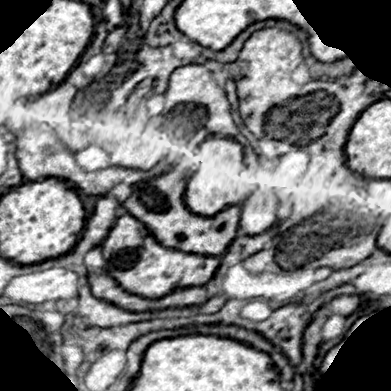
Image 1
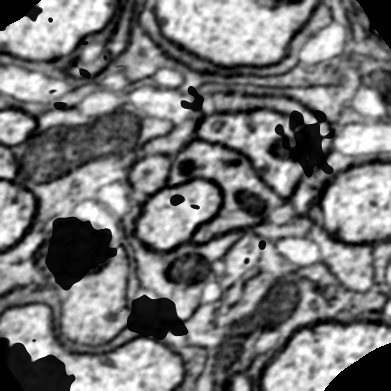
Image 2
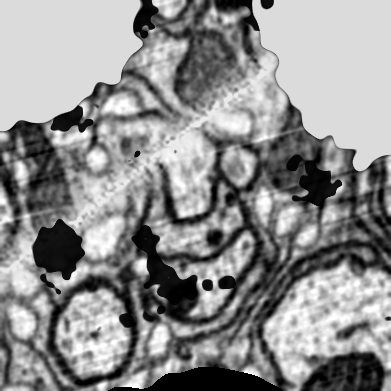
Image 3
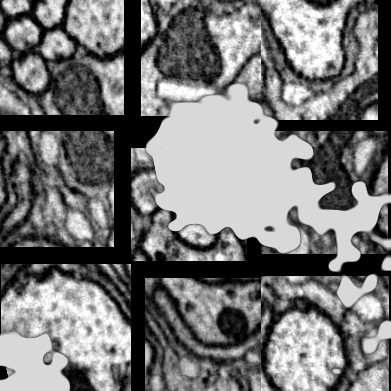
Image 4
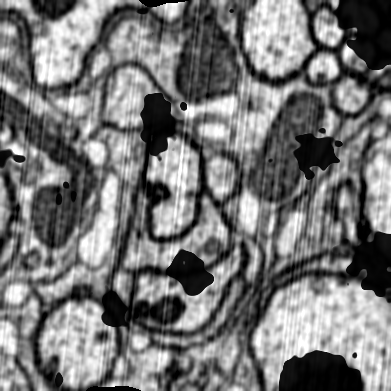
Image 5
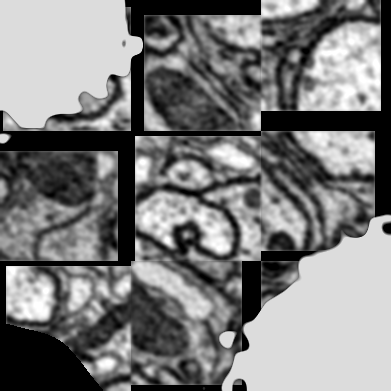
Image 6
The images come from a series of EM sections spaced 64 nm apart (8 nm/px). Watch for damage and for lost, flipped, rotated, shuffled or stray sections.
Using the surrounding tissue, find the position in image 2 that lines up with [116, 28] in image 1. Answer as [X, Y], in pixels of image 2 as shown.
[237, 370]

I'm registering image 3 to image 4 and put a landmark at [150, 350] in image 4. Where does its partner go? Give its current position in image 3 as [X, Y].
[261, 327]

